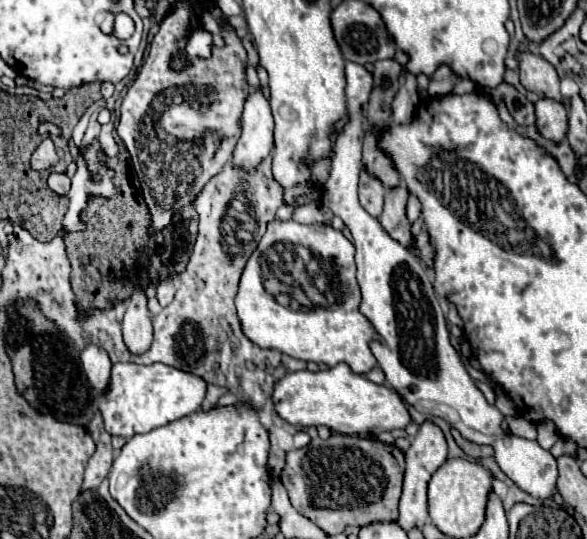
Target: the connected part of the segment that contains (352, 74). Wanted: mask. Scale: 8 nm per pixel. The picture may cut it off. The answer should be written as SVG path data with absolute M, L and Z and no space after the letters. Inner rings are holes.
M345 64L347 76L347 108L351 120L337 138L333 168L329 180L323 186L321 202L331 208L349 228L355 240L355 262L357 282L361 288L361 314L373 324L381 340L373 340L371 352L377 364L385 372L387 384L397 390L405 402L419 412L443 418L449 426L457 428L459 434L475 444L487 444L495 450L495 460L501 470L533 498L549 498L555 490L557 464L549 450L543 450L537 442L509 436L503 428L503 414L491 406L483 392L475 386L469 376L461 354L453 348L447 330L445 312L435 296L433 284L421 266L421 262L399 242L395 242L379 224L377 218L369 216L359 204L359 168L361 168L361 146L363 146L363 104L371 96L373 76L361 64Z

